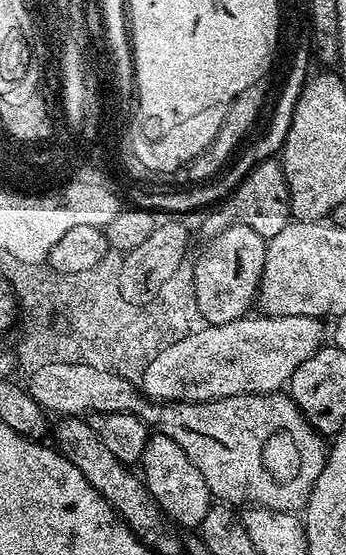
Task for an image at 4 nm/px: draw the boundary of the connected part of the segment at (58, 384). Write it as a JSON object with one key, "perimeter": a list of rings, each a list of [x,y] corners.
{"perimeter":[[[42,363],[30,373],[29,392],[38,401],[44,411],[58,413],[60,416],[86,416],[90,413],[117,413],[128,411],[154,429],[158,434],[173,437],[181,449],[201,469],[205,483],[209,485],[216,500],[230,501],[232,504],[268,507],[274,511],[298,512],[306,508],[317,477],[327,464],[328,444],[311,422],[303,416],[301,409],[287,393],[269,395],[230,395],[224,399],[211,399],[208,403],[169,403],[148,399],[134,382],[119,376],[115,372],[87,365],[85,363]]]}

